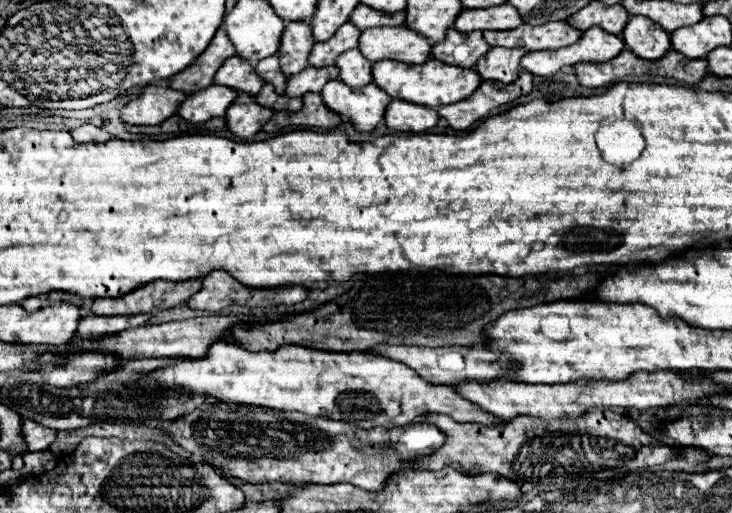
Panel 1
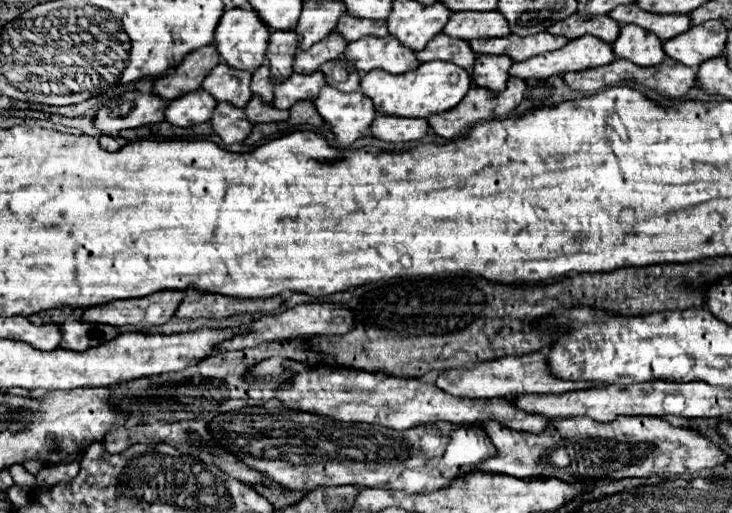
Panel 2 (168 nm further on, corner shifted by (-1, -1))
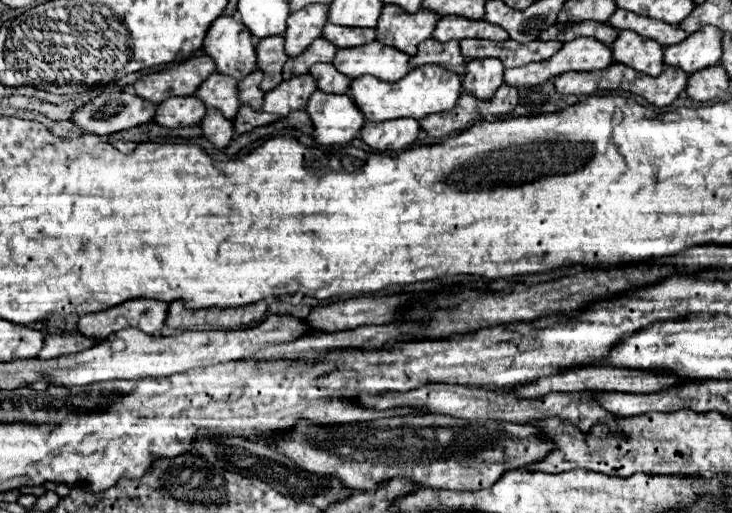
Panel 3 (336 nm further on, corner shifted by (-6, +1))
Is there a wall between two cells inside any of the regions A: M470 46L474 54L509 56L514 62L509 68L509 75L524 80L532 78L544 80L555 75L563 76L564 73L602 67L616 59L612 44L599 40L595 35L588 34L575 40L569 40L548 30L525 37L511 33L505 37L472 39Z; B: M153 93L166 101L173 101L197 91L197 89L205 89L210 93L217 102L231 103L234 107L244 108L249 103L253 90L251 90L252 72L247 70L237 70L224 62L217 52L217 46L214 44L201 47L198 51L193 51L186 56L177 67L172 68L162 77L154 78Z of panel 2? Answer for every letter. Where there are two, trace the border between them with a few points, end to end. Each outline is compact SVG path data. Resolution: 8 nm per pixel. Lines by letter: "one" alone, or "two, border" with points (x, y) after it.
A: two, border (569, 42), (556, 50), (536, 54), (524, 60), (514, 62)
B: two, border (222, 62), (219, 62), (204, 77), (201, 83), (202, 87)

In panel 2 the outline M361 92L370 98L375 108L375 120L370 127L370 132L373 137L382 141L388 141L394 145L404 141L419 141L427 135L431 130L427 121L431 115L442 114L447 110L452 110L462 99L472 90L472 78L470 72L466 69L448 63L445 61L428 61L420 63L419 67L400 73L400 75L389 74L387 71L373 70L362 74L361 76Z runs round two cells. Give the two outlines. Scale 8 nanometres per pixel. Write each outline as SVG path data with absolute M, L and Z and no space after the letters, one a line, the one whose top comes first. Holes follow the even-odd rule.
M428 61L420 63L419 67L400 73L400 75L389 74L387 71L373 70L362 74L361 92L370 98L374 104L375 113L387 114L396 118L422 118L427 119L431 115L442 114L447 110L452 110L462 99L472 90L472 78L466 69L445 61Z
M376 113L369 134L382 141L397 145L404 141L419 141L427 135L429 130L431 128L427 119L396 118Z

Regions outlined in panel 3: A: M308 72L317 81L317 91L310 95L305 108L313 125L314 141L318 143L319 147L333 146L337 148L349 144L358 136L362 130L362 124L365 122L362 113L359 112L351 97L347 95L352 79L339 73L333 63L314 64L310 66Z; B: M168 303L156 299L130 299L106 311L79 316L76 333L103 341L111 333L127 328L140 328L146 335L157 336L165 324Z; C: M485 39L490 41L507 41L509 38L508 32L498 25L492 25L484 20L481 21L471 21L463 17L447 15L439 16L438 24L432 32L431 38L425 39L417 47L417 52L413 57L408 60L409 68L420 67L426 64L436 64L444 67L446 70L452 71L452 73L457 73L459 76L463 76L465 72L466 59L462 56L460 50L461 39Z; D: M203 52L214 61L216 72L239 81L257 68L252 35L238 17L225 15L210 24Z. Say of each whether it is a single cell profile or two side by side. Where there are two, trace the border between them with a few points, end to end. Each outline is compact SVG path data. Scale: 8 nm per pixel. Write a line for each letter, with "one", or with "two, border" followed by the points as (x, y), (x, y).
A: two, border (317, 90), (332, 93), (346, 94)
B: one
C: two, border (431, 38), (442, 42), (453, 39), (458, 41)
D: one

